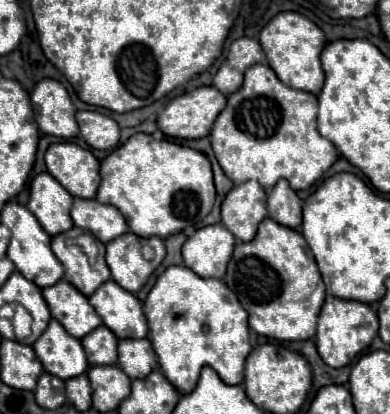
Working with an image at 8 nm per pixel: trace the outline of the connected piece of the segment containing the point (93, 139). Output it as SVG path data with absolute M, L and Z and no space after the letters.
M79 110L75 118L81 128L81 138L91 148L107 150L119 142L119 126L113 118L95 110Z

